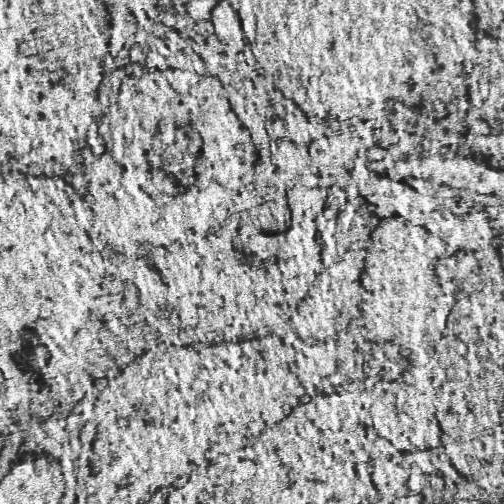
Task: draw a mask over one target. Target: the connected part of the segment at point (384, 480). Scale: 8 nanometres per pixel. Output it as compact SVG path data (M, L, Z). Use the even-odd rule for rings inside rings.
M394 452L388 460L374 464L372 482L380 496L394 496L408 491L407 482L410 476L410 460L404 452Z

